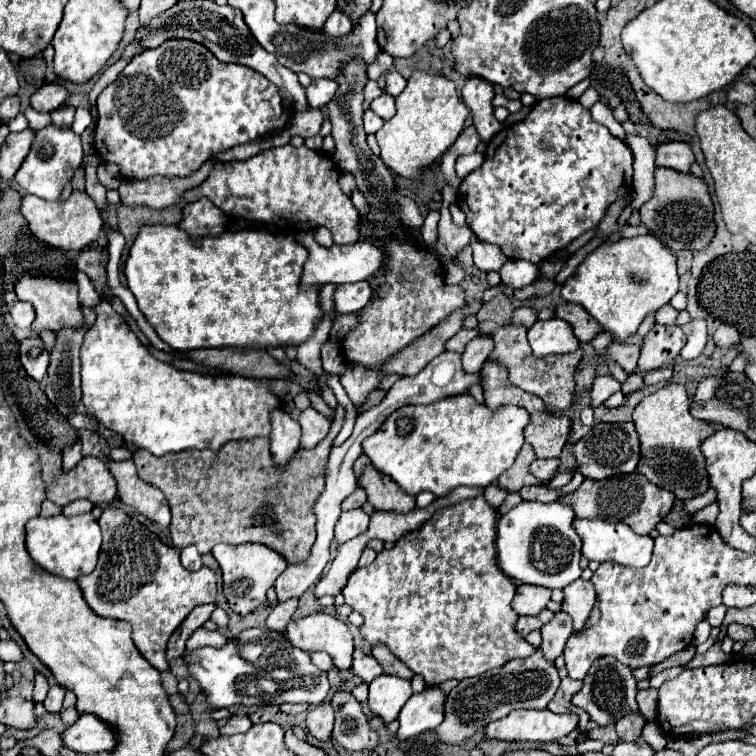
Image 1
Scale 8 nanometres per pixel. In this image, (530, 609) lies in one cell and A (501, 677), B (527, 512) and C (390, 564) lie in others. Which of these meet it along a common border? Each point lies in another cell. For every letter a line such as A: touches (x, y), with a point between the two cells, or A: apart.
A: apart
B: touches (534, 585)
C: touches (512, 600)

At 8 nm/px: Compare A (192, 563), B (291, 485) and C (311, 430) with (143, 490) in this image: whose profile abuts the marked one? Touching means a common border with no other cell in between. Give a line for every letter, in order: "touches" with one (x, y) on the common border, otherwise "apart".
A: apart
B: touches (158, 489)
C: apart

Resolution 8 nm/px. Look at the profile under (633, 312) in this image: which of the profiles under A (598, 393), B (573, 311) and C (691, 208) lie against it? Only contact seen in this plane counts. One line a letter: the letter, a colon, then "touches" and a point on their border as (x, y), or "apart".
A: apart
B: touches (585, 310)
C: touches (664, 244)

